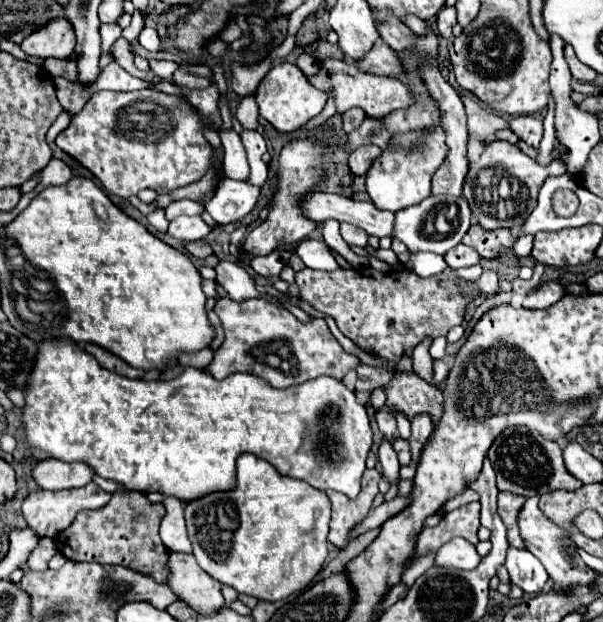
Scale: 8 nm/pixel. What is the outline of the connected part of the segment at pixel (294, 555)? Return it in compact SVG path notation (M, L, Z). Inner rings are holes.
M240 455L238 463L236 463L236 487L230 491L216 491L210 495L204 495L202 499L194 499L190 503L184 503L184 517L186 517L186 527L188 527L188 539L192 543L192 553L198 561L198 565L212 575L214 579L218 579L224 585L234 587L238 593L246 593L246 595L254 595L258 599L264 601L280 601L288 595L292 595L294 591L304 589L314 577L316 573L322 569L324 561L328 557L328 521L330 521L330 501L328 495L324 491L318 491L314 487L310 487L308 483L302 483L300 479L290 479L286 475L278 475L278 471L274 471L274 467L270 467L270 463L266 463L266 459L258 459L256 455Z

